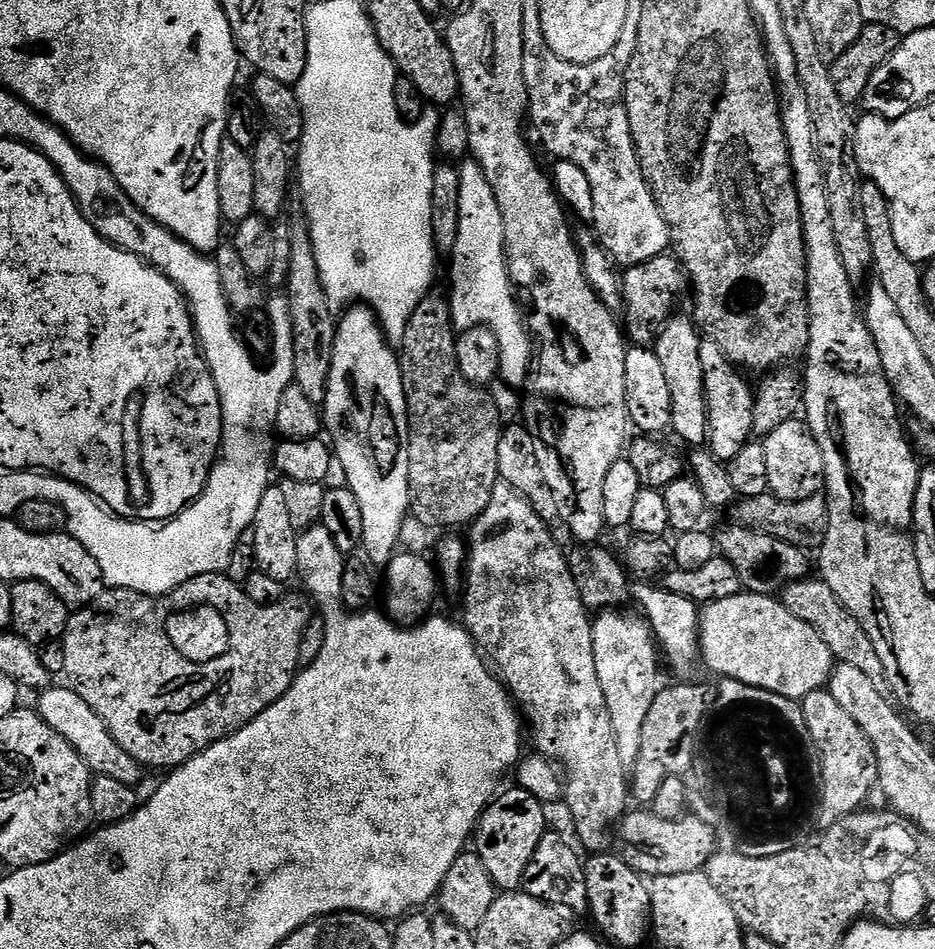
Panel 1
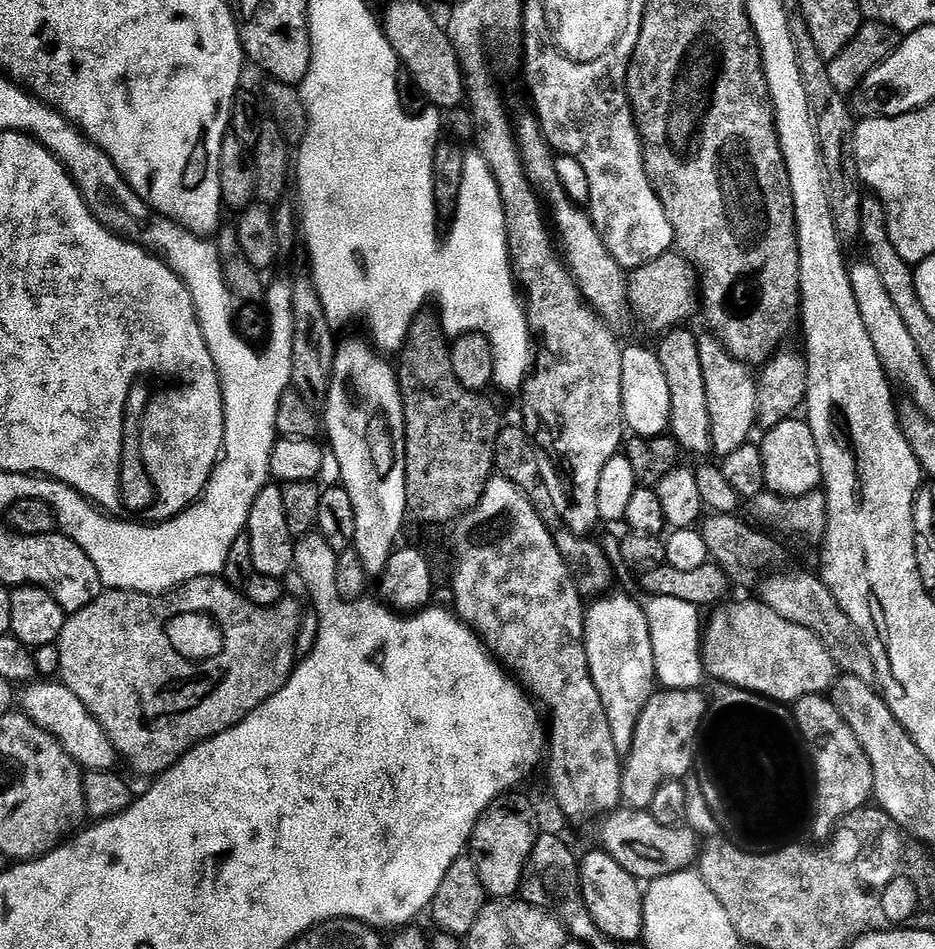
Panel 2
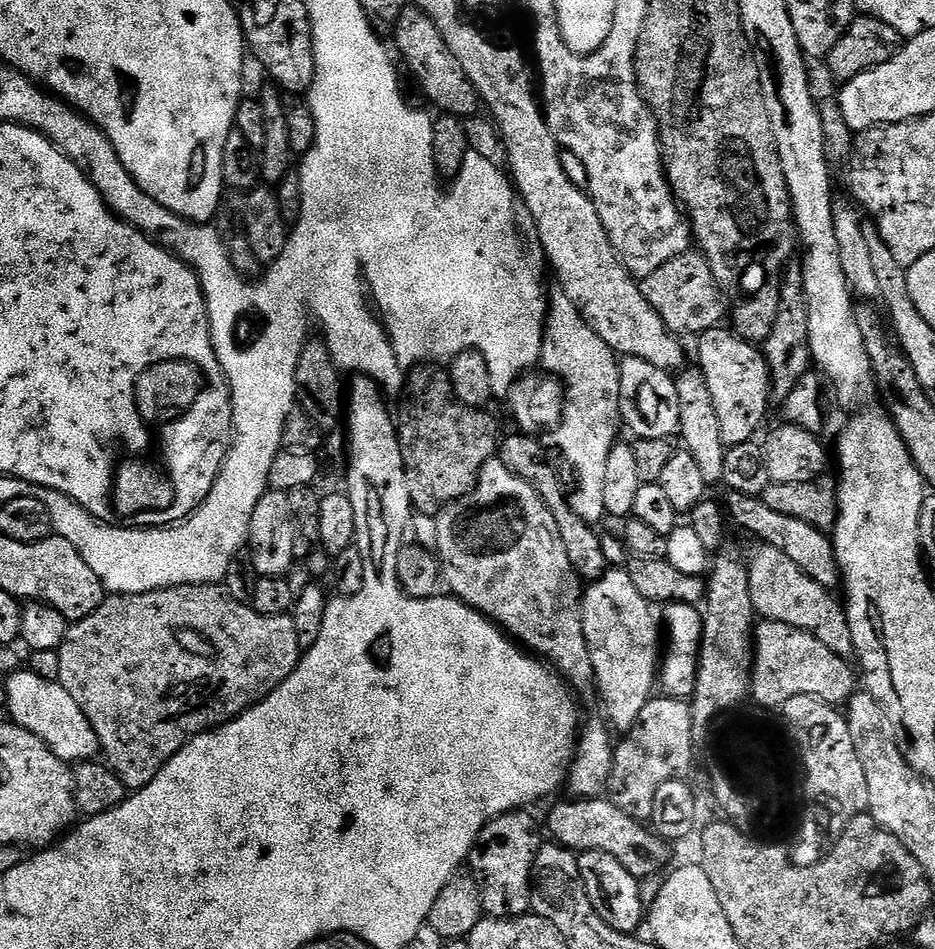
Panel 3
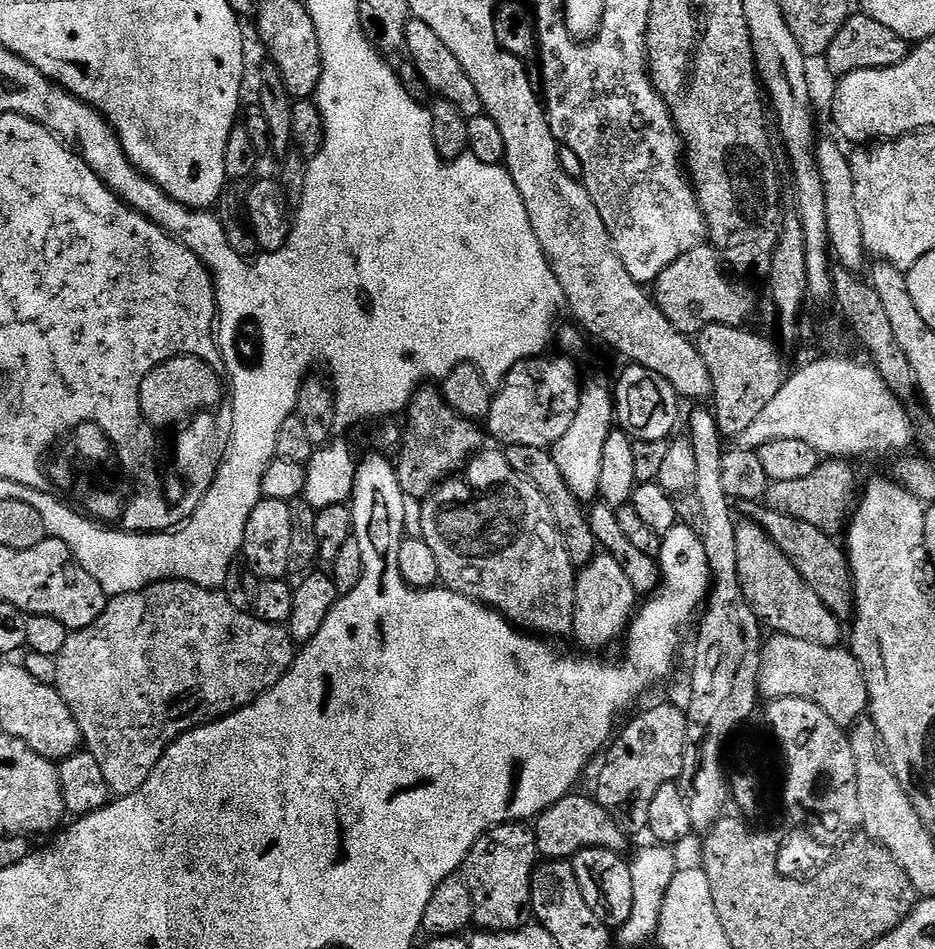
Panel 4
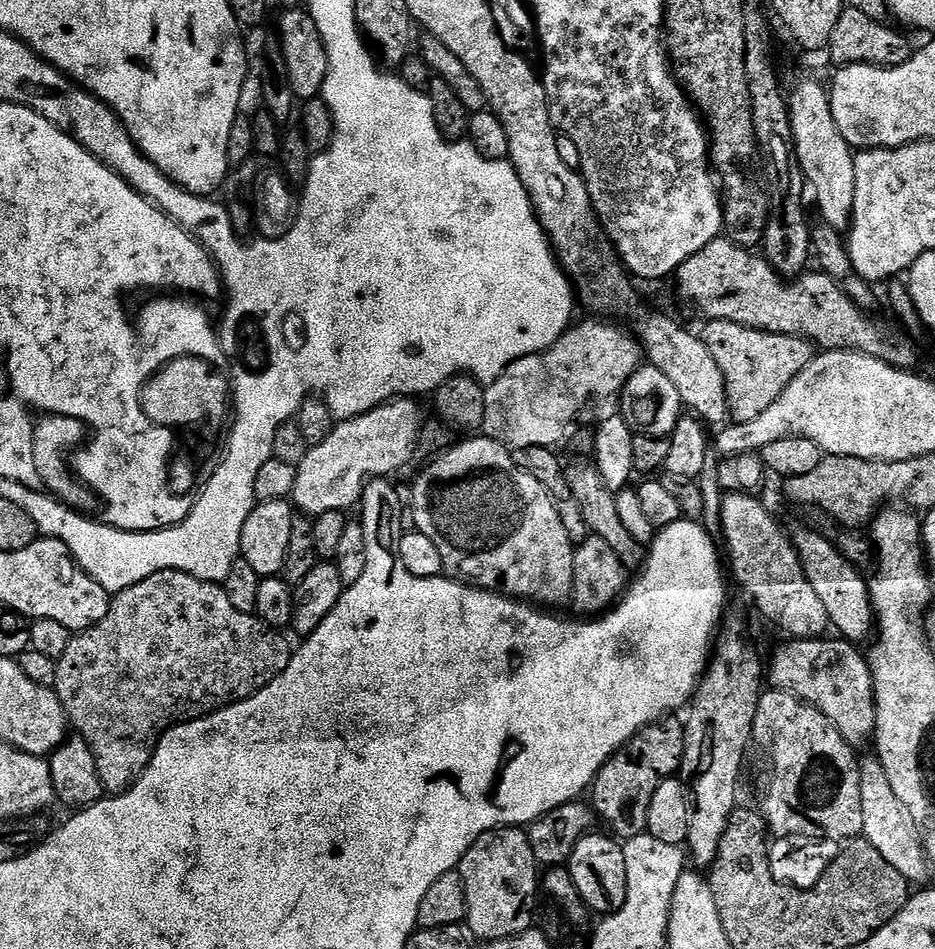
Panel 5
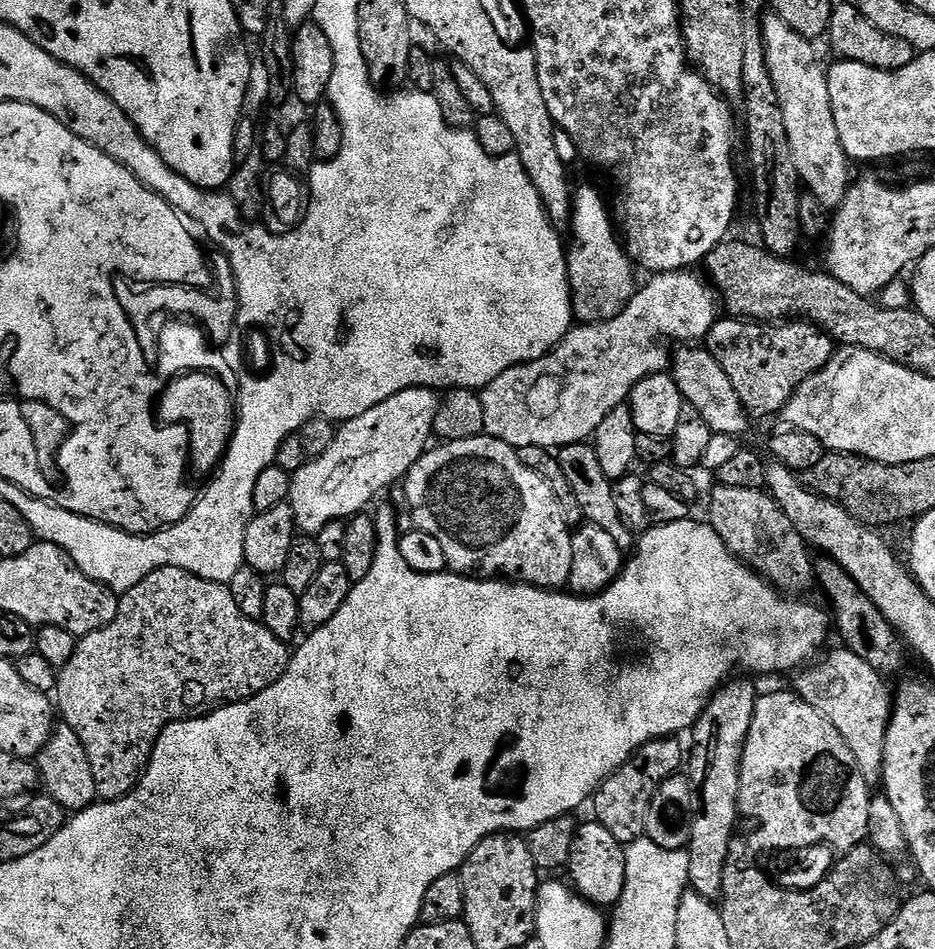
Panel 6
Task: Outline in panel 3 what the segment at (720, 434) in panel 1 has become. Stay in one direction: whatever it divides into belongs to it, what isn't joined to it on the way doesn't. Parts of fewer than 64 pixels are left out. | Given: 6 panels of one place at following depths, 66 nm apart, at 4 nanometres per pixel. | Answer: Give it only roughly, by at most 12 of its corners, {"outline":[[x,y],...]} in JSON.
{"outline":[[728,326],[700,333],[725,449],[753,439],[773,399],[763,351]]}

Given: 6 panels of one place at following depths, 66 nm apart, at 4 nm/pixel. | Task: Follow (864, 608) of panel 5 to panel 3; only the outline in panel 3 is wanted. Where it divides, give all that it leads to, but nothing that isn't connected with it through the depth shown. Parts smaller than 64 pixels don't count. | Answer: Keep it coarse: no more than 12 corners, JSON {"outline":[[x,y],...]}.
{"outline":[[728,492],[726,516],[823,588],[841,587],[833,537]]}

